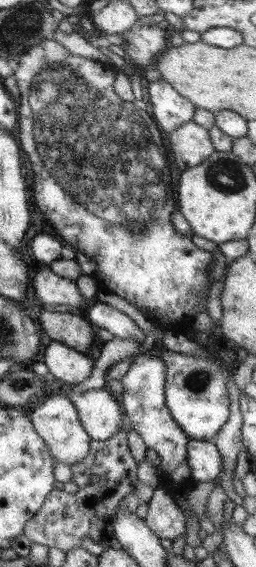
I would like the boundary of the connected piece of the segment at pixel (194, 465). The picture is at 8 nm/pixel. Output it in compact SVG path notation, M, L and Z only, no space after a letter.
M190 440L187 447L187 461L193 484L214 481L222 470L221 458L214 442Z

